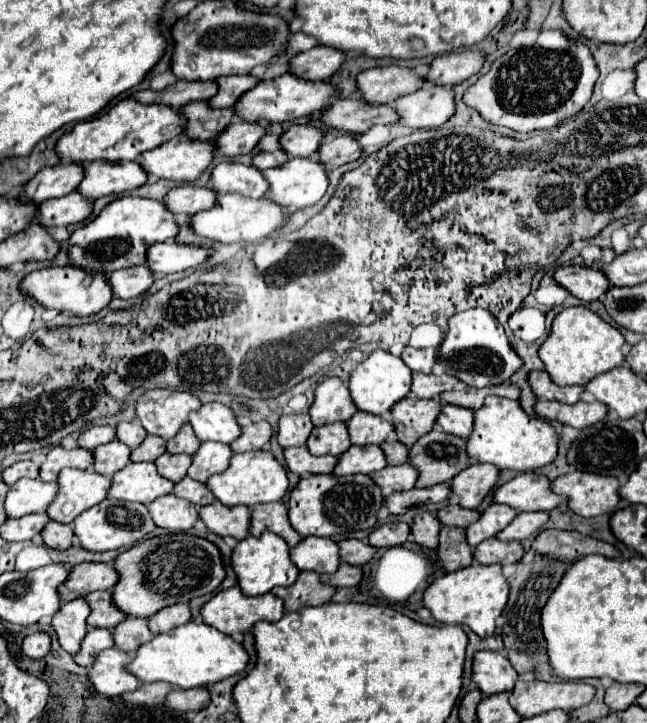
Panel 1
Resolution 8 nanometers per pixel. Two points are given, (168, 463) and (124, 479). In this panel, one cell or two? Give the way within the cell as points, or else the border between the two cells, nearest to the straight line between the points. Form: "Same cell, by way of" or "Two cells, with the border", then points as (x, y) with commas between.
Two cells, with the border (155, 461), (155, 466), (157, 467), (158, 473), (161, 474), (163, 478), (167, 478), (167, 480), (170, 480), (171, 482), (175, 483)

